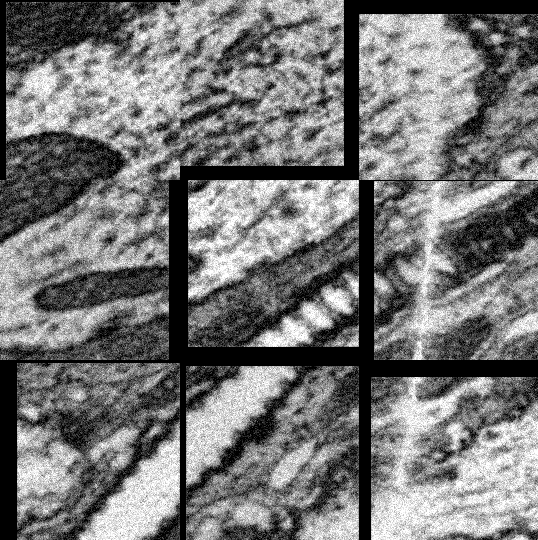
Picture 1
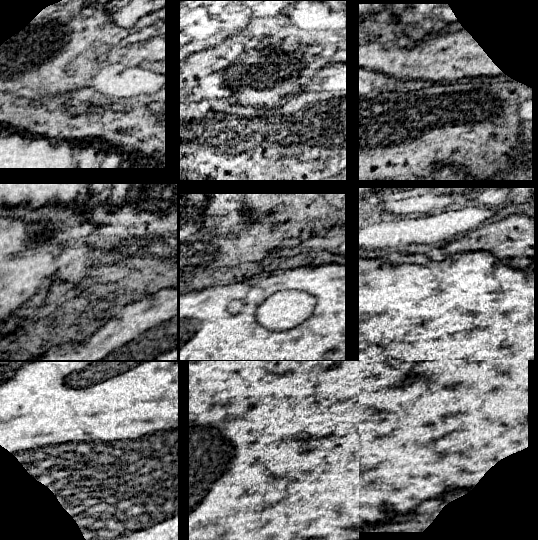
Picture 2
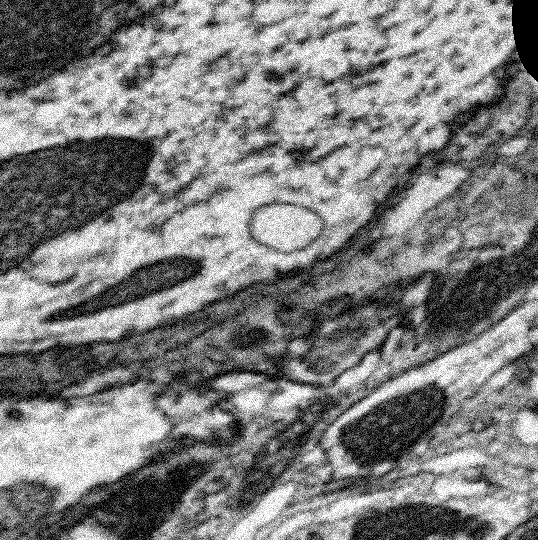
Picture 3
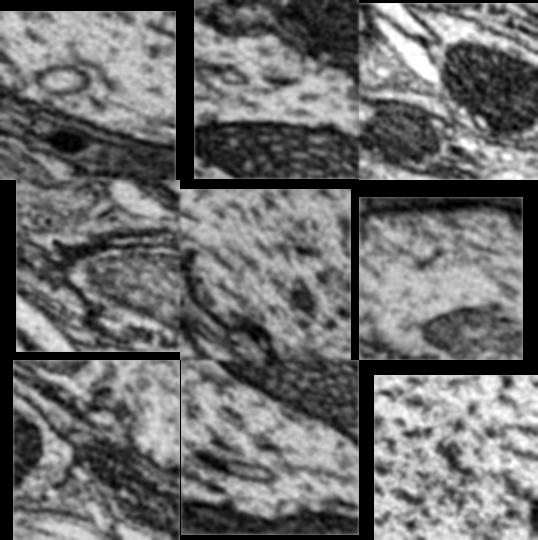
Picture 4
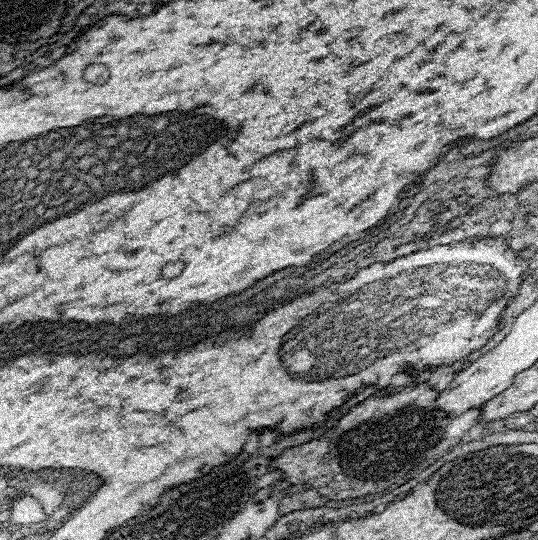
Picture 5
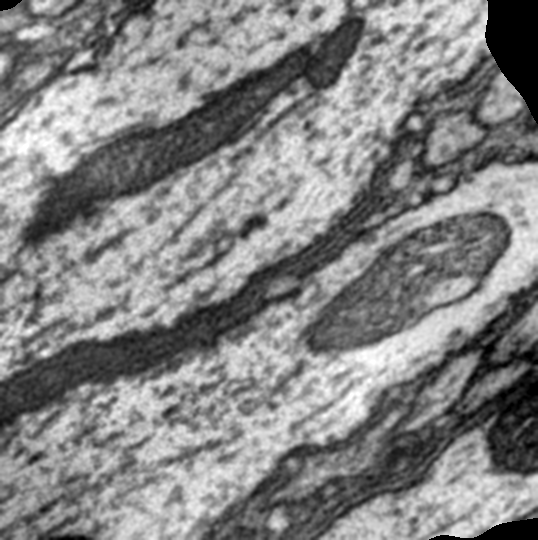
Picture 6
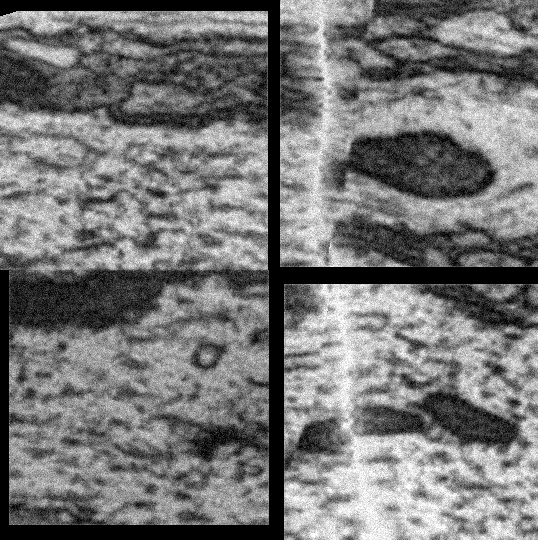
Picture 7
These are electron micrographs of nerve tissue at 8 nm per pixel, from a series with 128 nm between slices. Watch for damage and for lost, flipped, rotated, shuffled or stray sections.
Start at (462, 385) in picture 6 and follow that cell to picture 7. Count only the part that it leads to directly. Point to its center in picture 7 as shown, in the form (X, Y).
(341, 73)

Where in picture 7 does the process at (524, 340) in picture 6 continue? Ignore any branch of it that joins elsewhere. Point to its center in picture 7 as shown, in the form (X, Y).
(414, 48)

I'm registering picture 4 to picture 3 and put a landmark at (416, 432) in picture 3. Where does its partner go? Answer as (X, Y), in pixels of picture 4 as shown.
(468, 85)

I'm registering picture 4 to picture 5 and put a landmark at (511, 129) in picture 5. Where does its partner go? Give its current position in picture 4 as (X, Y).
(208, 311)

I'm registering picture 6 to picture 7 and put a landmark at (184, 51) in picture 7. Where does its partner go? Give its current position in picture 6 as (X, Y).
(326, 524)

